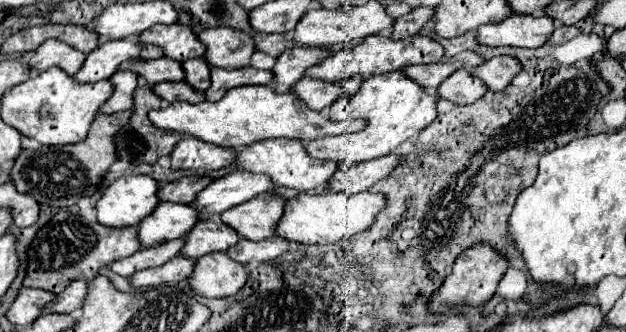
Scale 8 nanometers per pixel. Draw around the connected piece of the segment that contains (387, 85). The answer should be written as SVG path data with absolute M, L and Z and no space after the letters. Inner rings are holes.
M400 71L388 75L376 75L362 81L360 89L348 99L340 95L336 103L330 105L326 117L330 121L346 121L346 119L364 119L366 127L352 135L338 135L338 137L322 137L308 141L304 145L306 153L314 159L326 159L334 163L342 161L370 161L382 155L390 155L396 151L400 143L420 133L436 119L436 93L424 91L412 79L404 77Z

